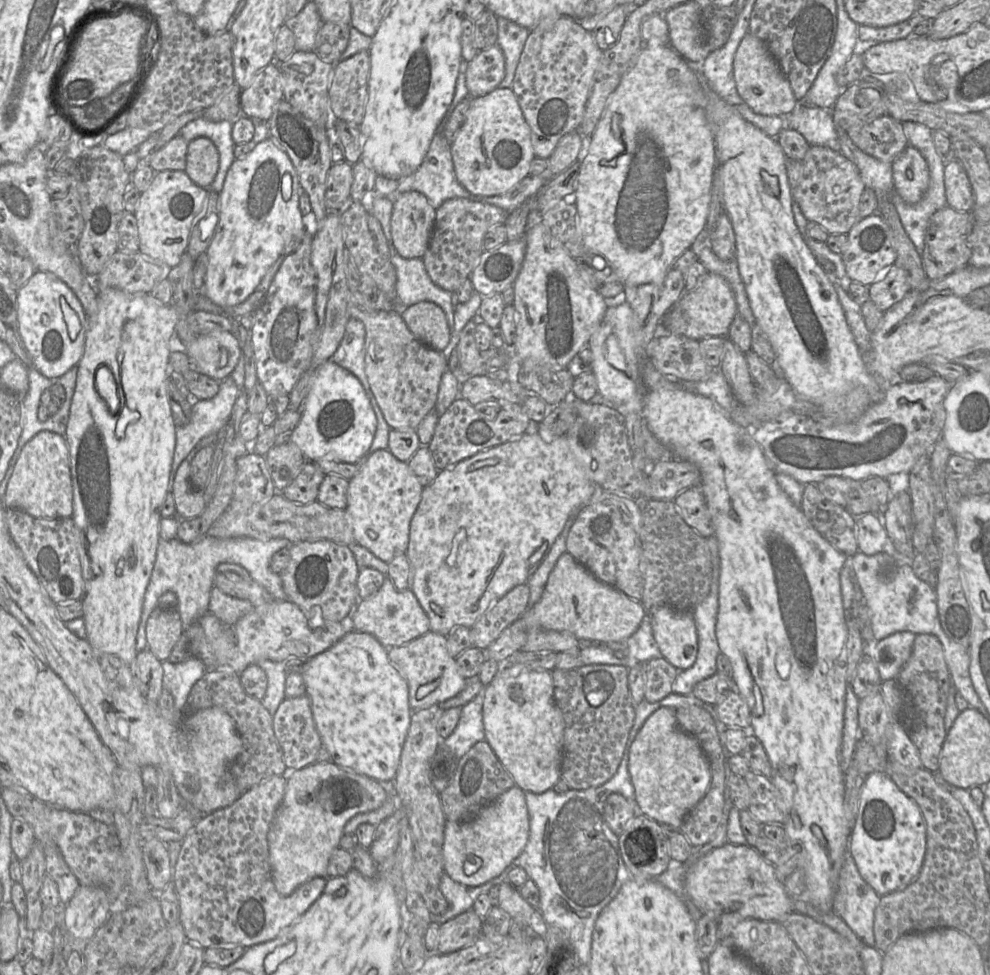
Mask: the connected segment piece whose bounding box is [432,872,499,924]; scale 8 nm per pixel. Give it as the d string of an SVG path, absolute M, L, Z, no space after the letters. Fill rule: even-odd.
M444 872L440 879L439 889L448 903L448 909L443 914L432 917L432 922L442 924L472 909L477 897L483 893L487 894L493 886L499 886L493 883L493 879L480 886L465 886L455 882Z

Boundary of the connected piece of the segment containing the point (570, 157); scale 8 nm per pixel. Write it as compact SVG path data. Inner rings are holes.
M572 131L560 138L551 156L547 159L546 170L539 176L550 181L562 174L575 161L577 161L582 147L582 136L577 131Z

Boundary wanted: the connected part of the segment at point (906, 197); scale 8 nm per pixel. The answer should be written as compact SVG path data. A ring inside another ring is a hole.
M908 145L892 162L895 192L907 203L917 203L927 191L930 175L928 164L920 151Z

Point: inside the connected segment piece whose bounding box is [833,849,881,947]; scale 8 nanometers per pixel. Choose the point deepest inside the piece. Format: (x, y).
(855, 901)

